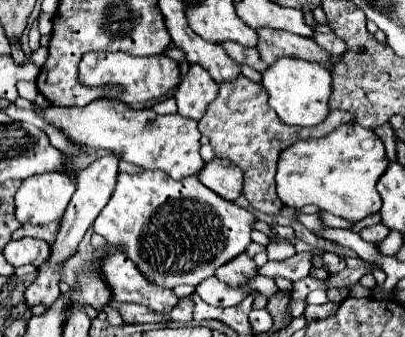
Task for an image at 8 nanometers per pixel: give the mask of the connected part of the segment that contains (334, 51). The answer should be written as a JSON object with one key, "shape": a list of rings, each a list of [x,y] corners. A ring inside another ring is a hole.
{"shape":[[[326,24],[314,26],[314,36],[312,36],[312,40],[314,40],[322,50],[326,50],[326,52],[332,54],[332,56],[342,54],[344,48],[346,48],[344,42],[340,42],[336,36],[332,36],[332,30],[330,30]]]}

